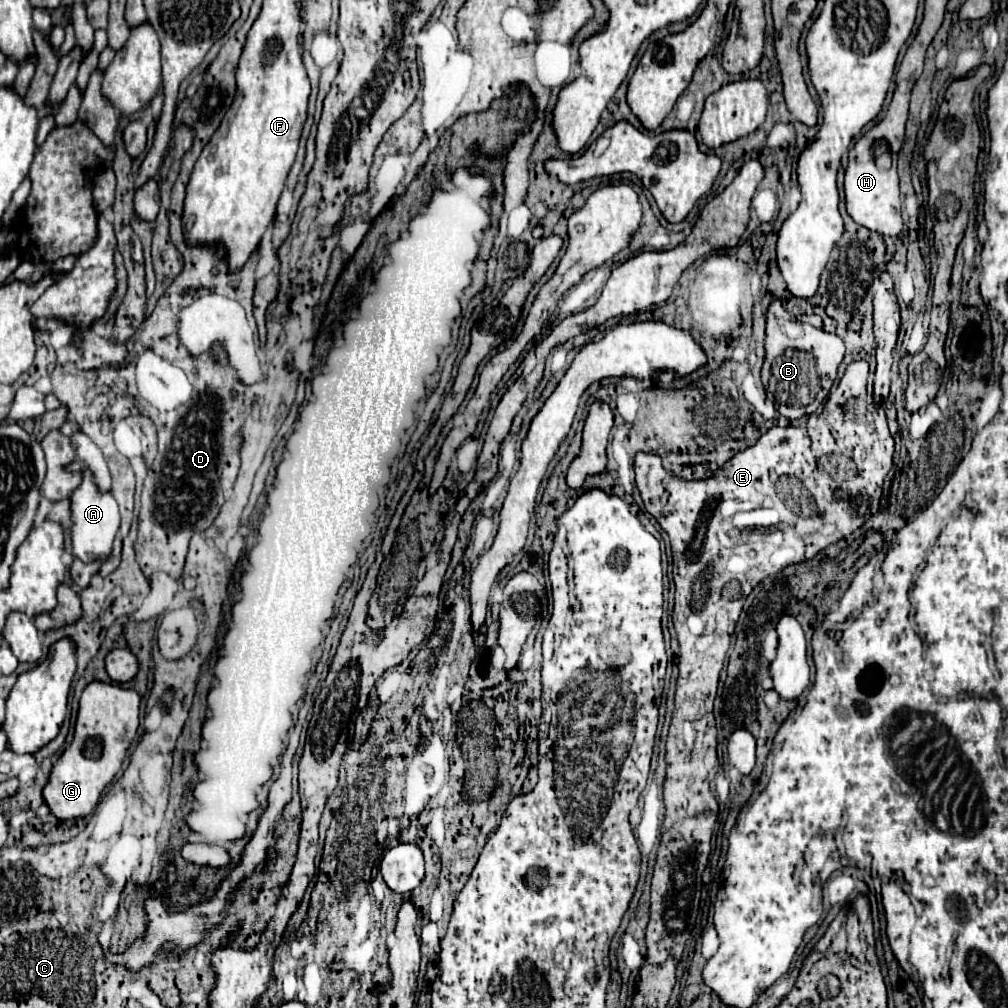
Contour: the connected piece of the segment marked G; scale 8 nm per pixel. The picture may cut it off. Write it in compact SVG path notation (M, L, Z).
M90 682L84 688L80 696L74 738L66 746L62 756L54 762L48 782L42 790L42 798L56 818L68 820L78 816L88 816L94 812L102 790L120 770L124 754L136 734L138 714L140 714L138 708L140 708L140 696L130 688L104 682Z

